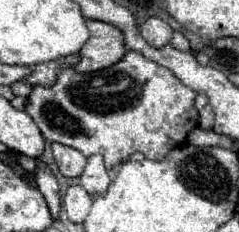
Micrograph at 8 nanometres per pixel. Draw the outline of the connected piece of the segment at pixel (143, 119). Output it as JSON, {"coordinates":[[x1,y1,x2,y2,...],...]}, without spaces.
{"coordinates":[[129,50,117,64,93,74,79,74,73,68,61,70,53,86,33,88,25,112,39,126,45,140,73,146,85,156,101,154,105,158,107,170,111,170,113,166,129,160,133,152,143,152,149,160,163,160,175,146,183,144,187,134,197,128,199,114,193,106,193,100,195,90,181,84,171,70,143,58,139,52]]}

